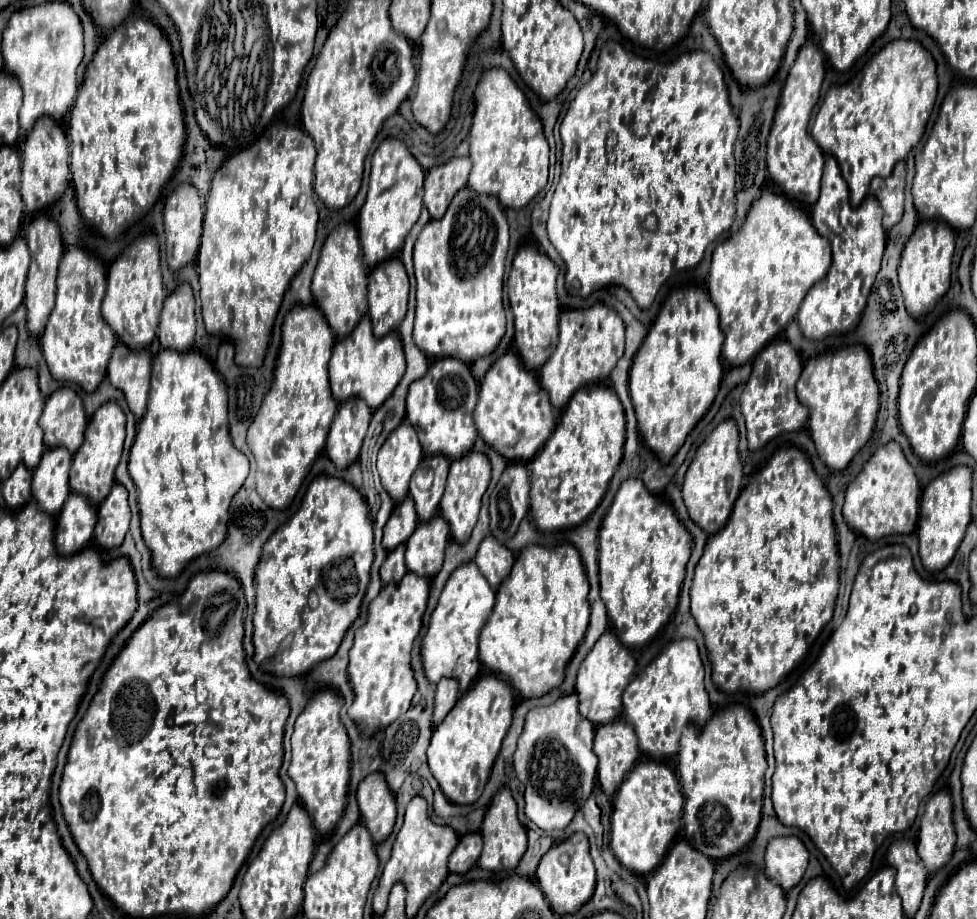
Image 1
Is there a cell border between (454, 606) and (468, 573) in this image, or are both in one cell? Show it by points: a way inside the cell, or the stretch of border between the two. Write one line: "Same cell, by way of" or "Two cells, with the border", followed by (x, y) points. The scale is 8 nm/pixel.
Same cell, by way of (472, 581)

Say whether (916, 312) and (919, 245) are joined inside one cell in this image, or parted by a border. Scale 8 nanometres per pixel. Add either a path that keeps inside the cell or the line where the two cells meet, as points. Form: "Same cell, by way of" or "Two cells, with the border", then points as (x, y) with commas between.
Same cell, by way of (913, 298), (917, 251)

